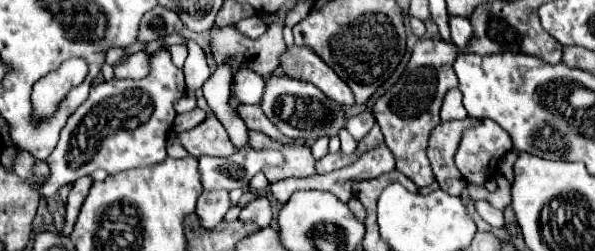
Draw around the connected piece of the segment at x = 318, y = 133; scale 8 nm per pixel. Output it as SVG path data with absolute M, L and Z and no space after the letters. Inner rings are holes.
M287 75L283 77L269 77L265 83L265 91L259 103L261 111L269 117L269 121L289 139L319 139L319 137L331 137L337 135L339 129L345 125L343 121L343 107L329 97L325 97L315 85L307 81L297 81Z

